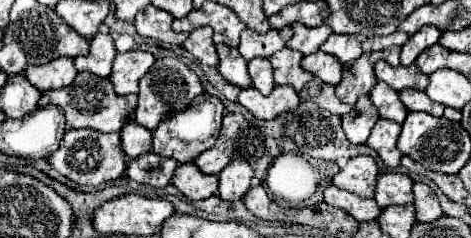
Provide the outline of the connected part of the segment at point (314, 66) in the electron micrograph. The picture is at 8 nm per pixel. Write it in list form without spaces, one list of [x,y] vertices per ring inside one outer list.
[[[322,51],[314,55],[306,55],[302,59],[302,67],[320,81],[330,85],[338,85],[342,79],[342,63],[334,55],[326,55]]]

